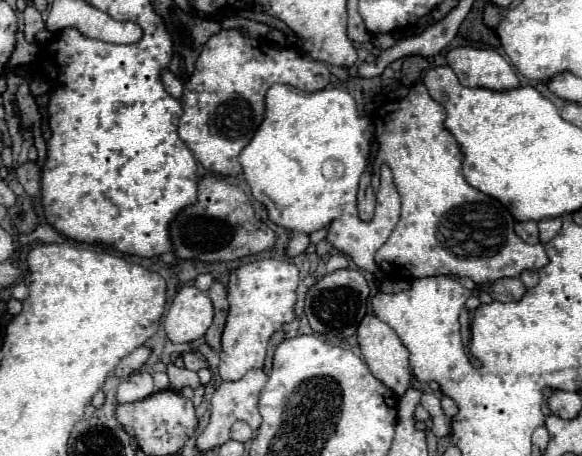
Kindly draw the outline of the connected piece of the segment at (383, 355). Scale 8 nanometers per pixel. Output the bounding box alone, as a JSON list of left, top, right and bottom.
[357,315,411,397]

